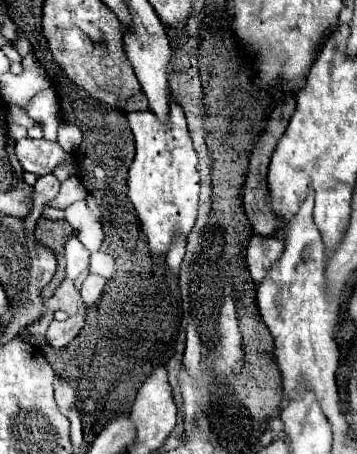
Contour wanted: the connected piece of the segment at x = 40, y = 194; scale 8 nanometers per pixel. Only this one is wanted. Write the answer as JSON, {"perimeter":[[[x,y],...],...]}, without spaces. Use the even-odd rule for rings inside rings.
{"perimeter":[[[51,174],[41,176],[33,186],[33,210],[26,218],[24,227],[28,232],[34,232],[36,223],[42,215],[46,205],[57,196],[60,189],[60,182]]]}

